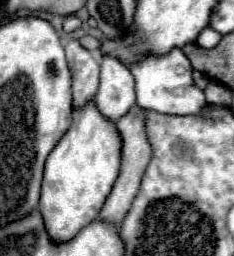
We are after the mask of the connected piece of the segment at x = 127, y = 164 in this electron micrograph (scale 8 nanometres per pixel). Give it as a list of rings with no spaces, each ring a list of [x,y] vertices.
[[[133,106],[125,116],[121,116],[121,120],[117,120],[117,128],[121,132],[121,138],[123,138],[123,150],[121,150],[121,174],[109,194],[109,198],[105,200],[103,208],[101,208],[101,220],[107,220],[107,222],[115,222],[115,224],[121,224],[125,214],[129,212],[131,208],[131,202],[133,198],[137,196],[139,192],[139,186],[141,186],[141,178],[143,178],[143,172],[153,156],[153,150],[151,150],[151,144],[145,136],[145,112],[141,106]]]

